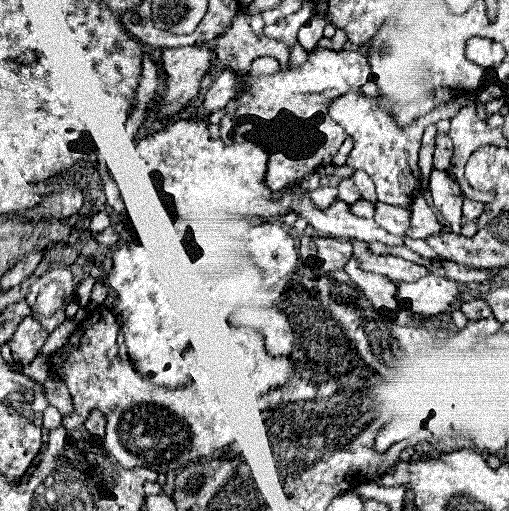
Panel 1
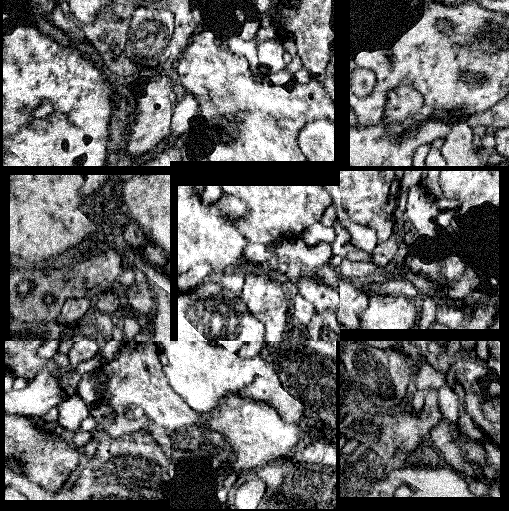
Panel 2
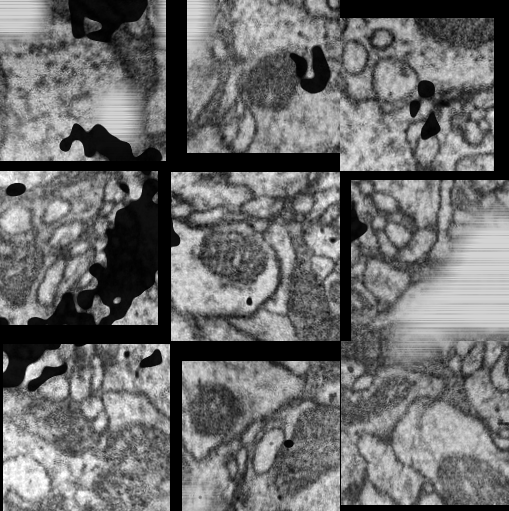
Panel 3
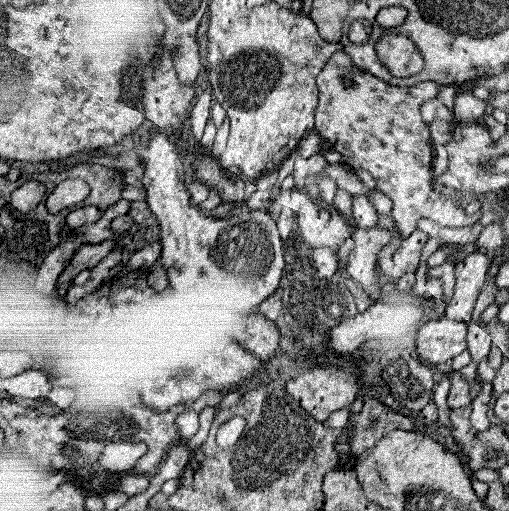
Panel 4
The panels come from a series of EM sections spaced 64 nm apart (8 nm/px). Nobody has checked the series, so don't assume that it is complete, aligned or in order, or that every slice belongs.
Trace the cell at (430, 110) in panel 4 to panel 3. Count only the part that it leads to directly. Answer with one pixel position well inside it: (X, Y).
(415, 133)

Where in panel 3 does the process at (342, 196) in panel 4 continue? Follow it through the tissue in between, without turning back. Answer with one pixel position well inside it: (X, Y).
(390, 252)

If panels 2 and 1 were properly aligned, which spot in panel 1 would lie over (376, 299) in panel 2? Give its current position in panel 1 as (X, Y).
(399, 279)

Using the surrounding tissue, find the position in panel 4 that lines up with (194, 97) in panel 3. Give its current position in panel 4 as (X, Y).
(174, 91)

